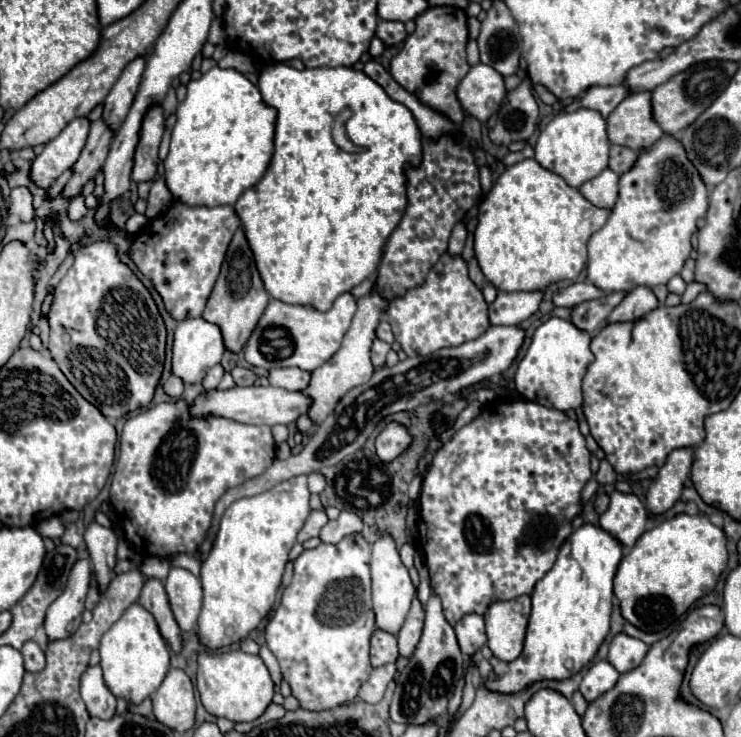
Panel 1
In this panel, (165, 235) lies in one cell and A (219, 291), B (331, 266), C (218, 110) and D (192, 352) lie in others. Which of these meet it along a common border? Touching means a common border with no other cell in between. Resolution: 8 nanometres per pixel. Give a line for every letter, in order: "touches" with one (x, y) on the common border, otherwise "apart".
A: touches (219, 270)
B: touches (237, 215)
C: touches (203, 204)
D: touches (189, 317)

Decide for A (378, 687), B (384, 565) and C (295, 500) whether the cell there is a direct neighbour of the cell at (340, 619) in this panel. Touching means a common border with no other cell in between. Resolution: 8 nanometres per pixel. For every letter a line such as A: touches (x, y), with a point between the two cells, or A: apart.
A: touches (364, 683)
B: touches (371, 587)
C: touches (274, 606)

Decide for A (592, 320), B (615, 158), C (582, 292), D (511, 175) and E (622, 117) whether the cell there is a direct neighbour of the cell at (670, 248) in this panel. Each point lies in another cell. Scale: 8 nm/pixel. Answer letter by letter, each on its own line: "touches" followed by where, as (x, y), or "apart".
A: touches (613, 292)
B: touches (632, 165)
C: touches (593, 285)
D: touches (590, 237)
E: touches (652, 145)

